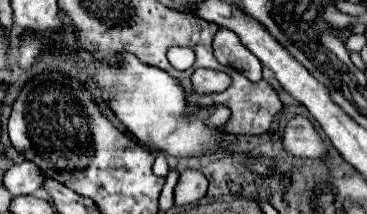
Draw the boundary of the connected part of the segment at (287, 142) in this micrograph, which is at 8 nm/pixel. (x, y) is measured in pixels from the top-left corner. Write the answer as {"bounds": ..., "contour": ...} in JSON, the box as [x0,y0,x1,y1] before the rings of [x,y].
{"bounds":[282,116,326,158],"contour":[[[304,116],[292,118],[282,134],[282,146],[296,158],[322,158],[326,148],[316,134],[312,122]]]}

